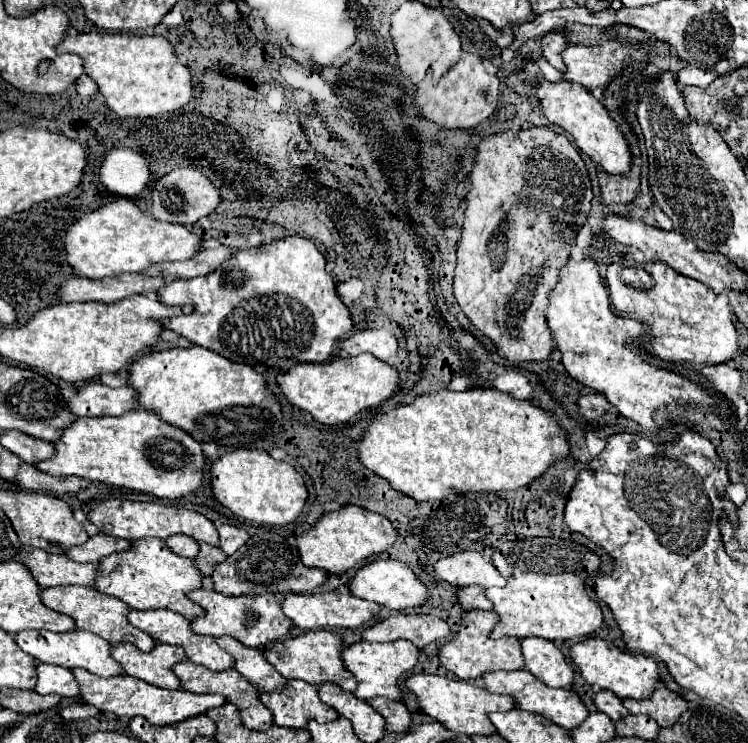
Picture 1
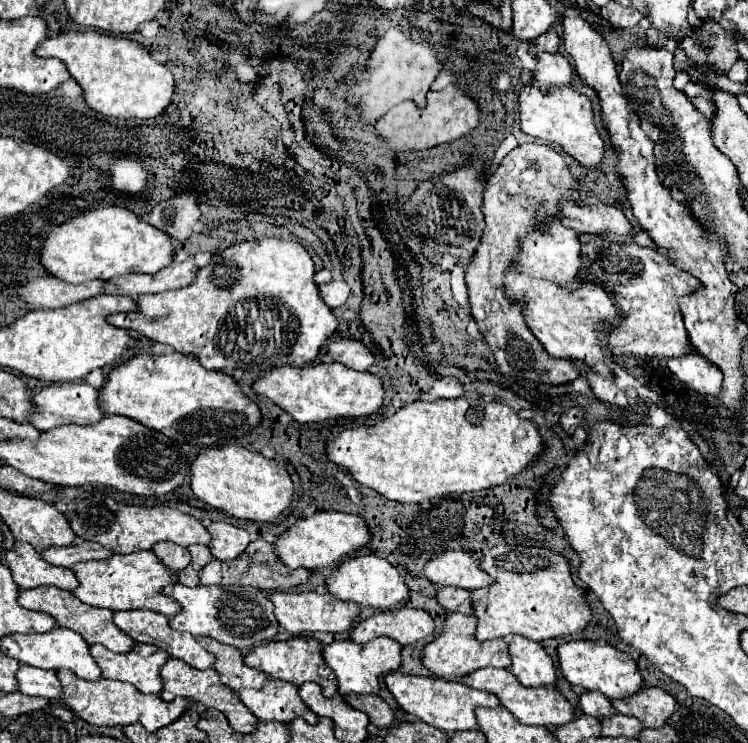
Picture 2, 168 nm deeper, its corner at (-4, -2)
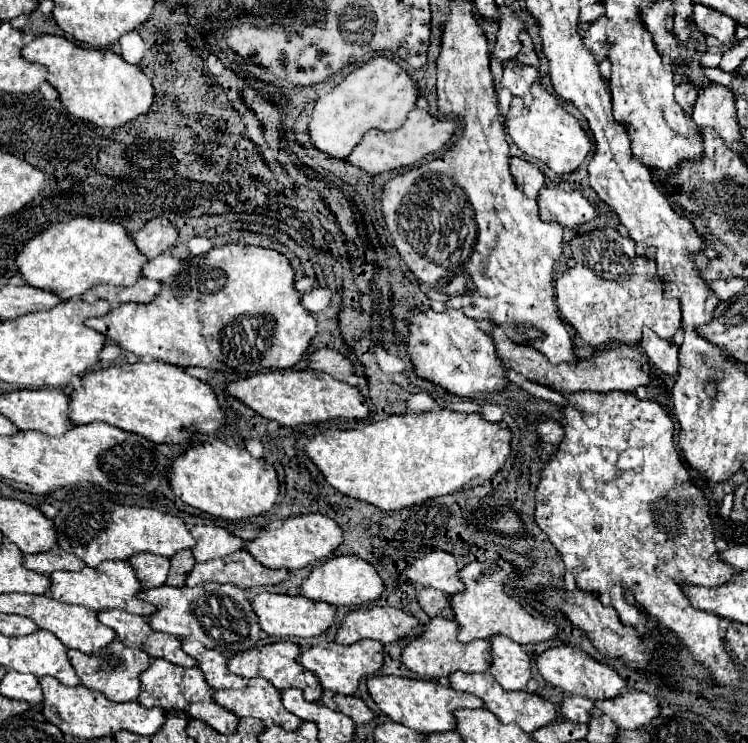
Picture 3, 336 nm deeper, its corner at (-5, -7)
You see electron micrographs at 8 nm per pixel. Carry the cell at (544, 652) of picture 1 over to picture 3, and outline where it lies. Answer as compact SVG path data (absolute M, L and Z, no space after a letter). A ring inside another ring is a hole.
M507 636L491 640L493 664L489 672L505 690L523 690L531 680L531 656Z

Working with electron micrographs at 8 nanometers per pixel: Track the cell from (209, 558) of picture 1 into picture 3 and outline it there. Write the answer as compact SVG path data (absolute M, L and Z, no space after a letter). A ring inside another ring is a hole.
M185 550L185 552L179 552L177 556L173 556L167 584L169 586L185 586L185 576L193 570L193 564L195 564L195 558L193 558L191 550Z

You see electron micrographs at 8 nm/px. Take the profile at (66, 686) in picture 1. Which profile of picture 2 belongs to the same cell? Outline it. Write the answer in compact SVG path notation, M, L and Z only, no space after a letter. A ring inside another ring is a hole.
M22 665L16 671L16 681L18 681L18 691L24 695L38 695L46 699L54 699L62 695L62 685L56 679L56 671L44 671Z

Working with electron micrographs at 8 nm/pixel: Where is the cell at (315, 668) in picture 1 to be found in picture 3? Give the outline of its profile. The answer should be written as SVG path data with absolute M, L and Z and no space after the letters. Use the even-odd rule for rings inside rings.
M277 642L277 644L267 644L267 646L259 646L253 650L247 650L243 654L237 654L235 658L229 660L229 670L233 674L239 674L243 678L267 678L275 688L279 690L287 690L287 688L301 688L305 692L305 700L309 702L319 702L323 696L323 688L321 684L313 684L305 680L305 668L301 668L301 664L297 662L301 654L301 648L293 642Z

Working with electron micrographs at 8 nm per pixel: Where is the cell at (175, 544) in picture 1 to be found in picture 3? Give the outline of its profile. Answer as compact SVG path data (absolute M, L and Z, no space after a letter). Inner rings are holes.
M141 552L137 556L133 556L131 560L137 576L141 578L145 588L157 588L163 586L167 582L169 576L169 564L171 560L165 556L157 556L151 552Z

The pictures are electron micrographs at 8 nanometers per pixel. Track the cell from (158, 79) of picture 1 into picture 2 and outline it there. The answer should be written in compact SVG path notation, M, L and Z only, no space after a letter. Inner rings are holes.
M64 31L44 39L36 51L38 57L60 59L72 79L82 87L86 105L106 117L150 119L164 113L174 95L174 77L166 65L154 61L148 49L124 37L100 35L98 31Z

